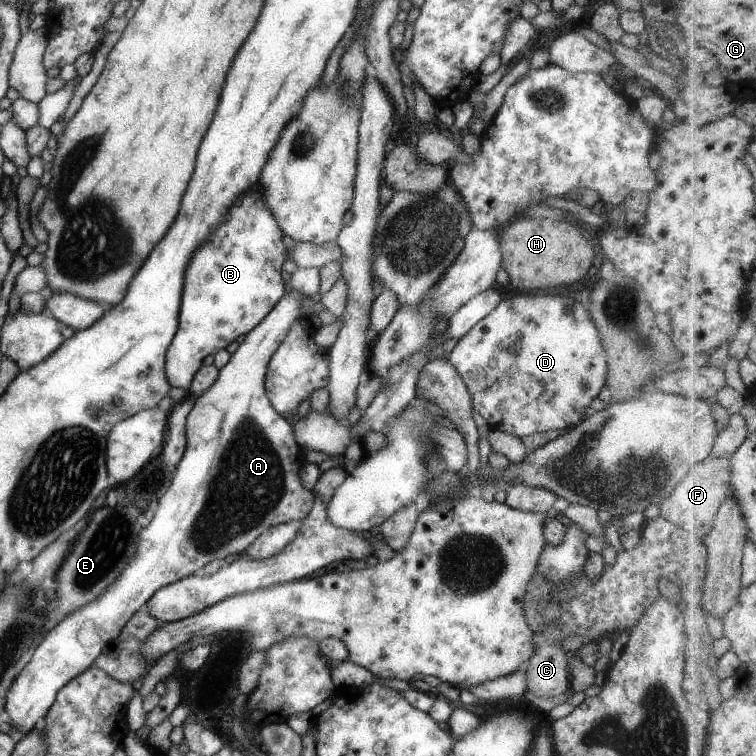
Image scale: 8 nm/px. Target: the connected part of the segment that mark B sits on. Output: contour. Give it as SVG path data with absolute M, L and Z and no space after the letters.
M255 186L234 202L228 209L224 222L193 253L184 270L177 330L164 354L164 376L171 387L187 390L205 356L214 355L225 349L237 336L246 335L281 298L285 284L280 268L286 259L286 248L283 247L281 236L281 229L264 205L259 187Z

